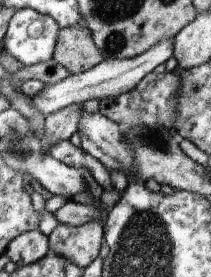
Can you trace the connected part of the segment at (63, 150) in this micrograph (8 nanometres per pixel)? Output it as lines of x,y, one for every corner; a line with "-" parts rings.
65,139
58,143
53,143
48,150
48,154
59,162
70,167
75,167
91,174
90,176
98,183
99,186
111,191
112,180
111,172
96,159
87,154
81,147
74,146
70,140

